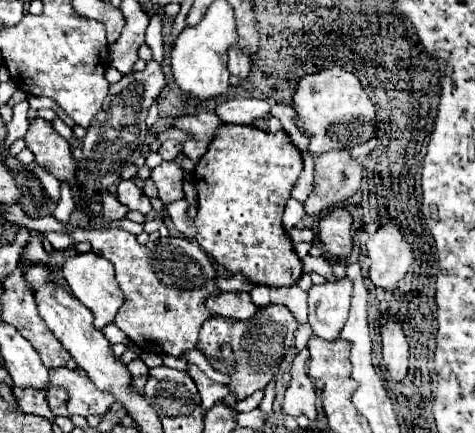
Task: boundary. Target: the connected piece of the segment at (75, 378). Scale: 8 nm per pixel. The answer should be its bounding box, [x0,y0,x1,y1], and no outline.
[49,368,115,416]

